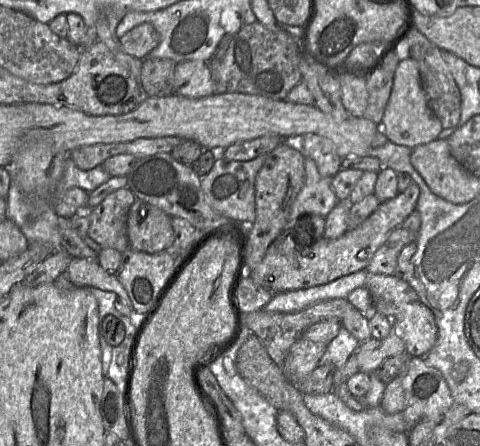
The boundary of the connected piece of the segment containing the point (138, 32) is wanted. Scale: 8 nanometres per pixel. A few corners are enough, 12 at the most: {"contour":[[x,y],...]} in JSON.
{"contour":[[147,22],[119,38],[122,50],[137,59],[147,57],[159,33]]}

